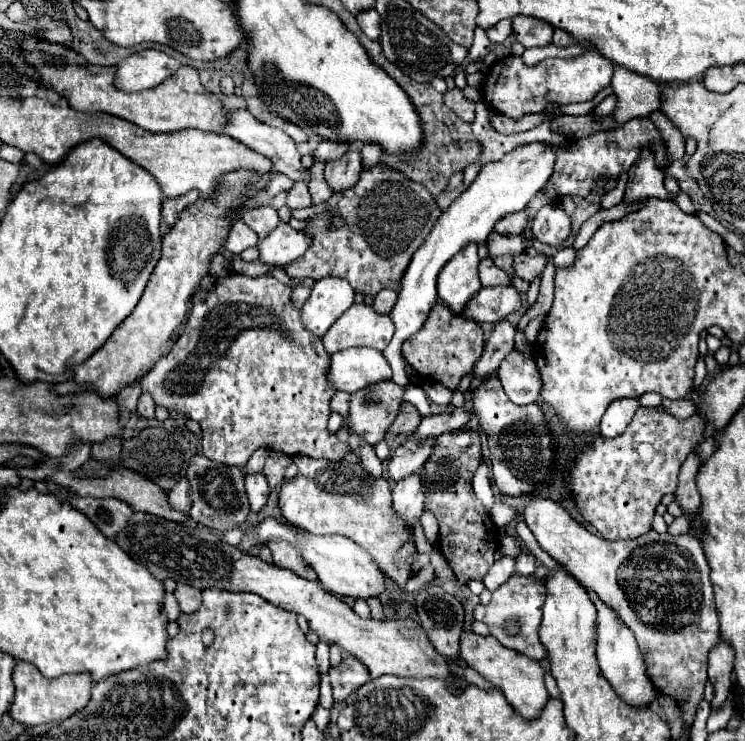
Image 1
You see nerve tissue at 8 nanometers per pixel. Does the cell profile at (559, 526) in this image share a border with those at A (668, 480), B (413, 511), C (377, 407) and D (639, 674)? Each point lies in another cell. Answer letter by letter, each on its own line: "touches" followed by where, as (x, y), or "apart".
A: touches (622, 539)
B: apart
C: apart
D: touches (636, 642)

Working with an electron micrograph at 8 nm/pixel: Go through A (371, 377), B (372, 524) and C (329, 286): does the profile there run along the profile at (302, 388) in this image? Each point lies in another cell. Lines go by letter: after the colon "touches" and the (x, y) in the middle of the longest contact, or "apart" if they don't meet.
A: touches (328, 374)
B: touches (327, 459)
C: touches (305, 327)

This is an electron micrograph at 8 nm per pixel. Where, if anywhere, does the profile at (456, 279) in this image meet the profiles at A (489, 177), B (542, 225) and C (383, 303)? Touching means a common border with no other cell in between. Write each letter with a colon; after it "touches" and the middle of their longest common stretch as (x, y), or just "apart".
A: touches (446, 263)
B: apart
C: apart

